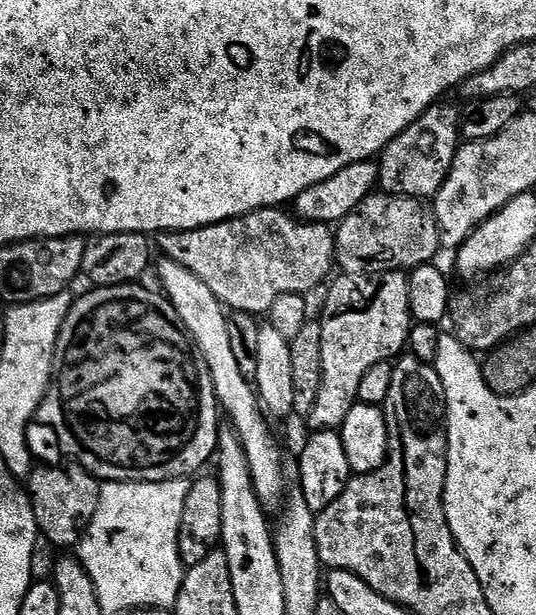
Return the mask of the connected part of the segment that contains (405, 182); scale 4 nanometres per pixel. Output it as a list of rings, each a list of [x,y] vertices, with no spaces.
[[[442,106],[428,108],[380,152],[378,182],[385,194],[430,201],[444,185],[460,146],[460,111]]]

